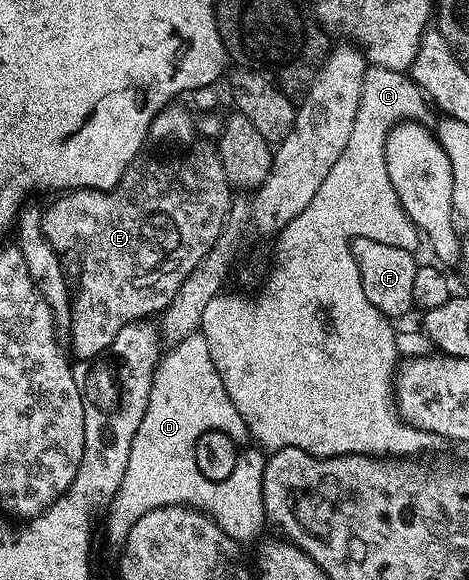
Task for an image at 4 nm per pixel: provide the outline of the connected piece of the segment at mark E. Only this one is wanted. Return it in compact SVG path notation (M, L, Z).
M195 145L191 146L193 149L189 153L184 153L177 161L168 161L165 165L156 157L150 158L149 161L137 160L124 172L120 182L112 189L74 189L57 196L60 198L52 206L44 209L42 231L48 242L58 251L73 249L80 256L80 282L77 285L75 282L74 285L72 328L70 330L73 353L71 356L76 361L94 361L97 357L107 354L110 343L114 343L114 335L118 335L122 327L126 327L132 321L142 321L163 313L174 299L178 287L182 287L182 283L190 275L190 271L194 271L194 267L198 267L198 263L202 263L202 259L207 257L208 252L214 247L214 239L218 239L218 231L222 231L222 223L226 219L228 208L232 205L234 190L226 179L226 171L222 167L219 152L213 146L211 149L208 145Z

